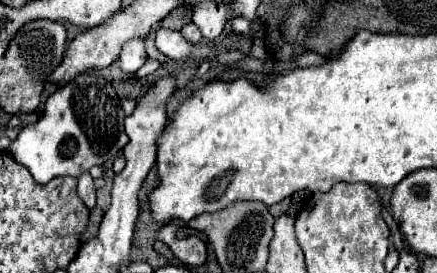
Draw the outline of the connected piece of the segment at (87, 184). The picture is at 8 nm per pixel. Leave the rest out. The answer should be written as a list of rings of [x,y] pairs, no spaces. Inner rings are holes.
[[[83,173],[79,179],[77,179],[77,193],[79,197],[83,199],[83,203],[87,205],[89,211],[93,211],[95,207],[95,187],[93,187],[93,177],[89,173]]]

